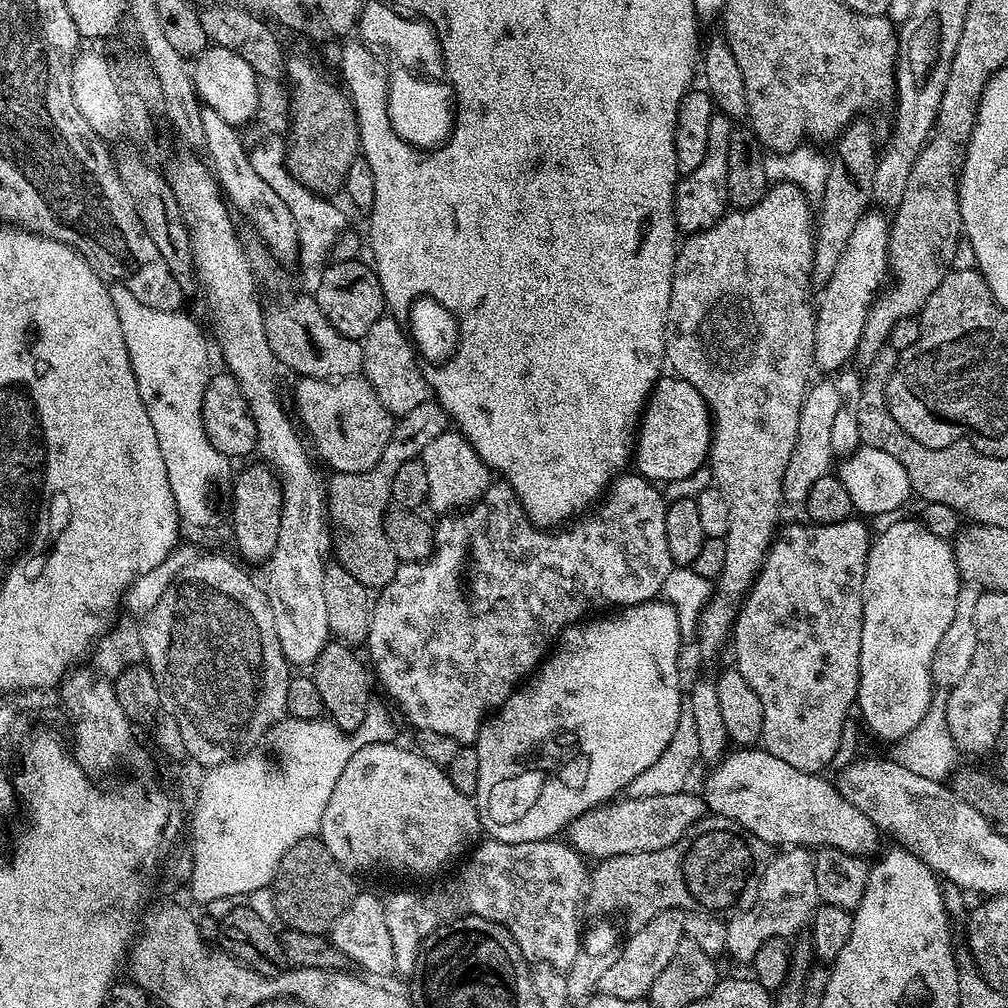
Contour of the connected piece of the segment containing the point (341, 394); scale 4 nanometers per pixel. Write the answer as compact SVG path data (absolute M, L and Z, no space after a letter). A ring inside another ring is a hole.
M357 374L354 376L347 376L346 378L342 378L341 380L319 380L318 378L310 378L309 376L301 376L299 379L295 381L296 384L296 412L295 415L298 417L300 415L300 420L304 423L303 431L306 433L308 431L308 436L312 439L311 447L314 449L316 447L316 452L321 456L322 459L328 460L328 464L333 473L338 472L360 472L360 471L368 471L378 462L380 458L382 458L383 451L386 450L388 443L392 438L392 430L394 425L394 417L391 412L389 412L386 406L382 406L382 402L378 398L378 394L374 389L372 389L372 383L370 381L364 379L363 375Z

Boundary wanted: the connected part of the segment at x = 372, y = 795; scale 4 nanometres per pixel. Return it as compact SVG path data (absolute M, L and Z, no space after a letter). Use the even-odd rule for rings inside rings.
M396 742L367 744L346 762L348 792L362 796L362 802L370 802L364 806L376 808L376 804L380 804L380 810L364 810L364 826L358 826L358 832L354 826L344 828L344 848L334 850L331 859L349 873L368 872L371 868L405 868L412 876L432 876L455 852L467 853L474 842L481 839L480 813L476 811L473 797L456 790L445 769L434 766L430 758L422 758L420 752L408 748L399 748Z

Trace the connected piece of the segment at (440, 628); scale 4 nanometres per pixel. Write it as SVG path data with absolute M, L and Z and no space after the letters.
M628 474L617 475L608 485L602 502L585 511L579 518L573 519L570 526L560 526L555 530L537 528L525 514L520 499L516 497L507 482L489 484L484 495L475 504L439 517L440 525L438 523L435 525L432 552L429 556L419 563L401 563L393 580L379 589L377 596L380 597L376 596L371 605L366 652L368 656L376 652L376 659L370 662L375 679L377 681L380 679L384 683L385 690L397 700L396 704L400 712L405 708L412 708L412 712L420 712L420 704L416 704L416 700L424 696L424 700L428 700L428 704L436 704L436 708L440 708L444 716L464 716L464 712L482 712L487 717L493 710L505 704L521 681L545 659L546 653L553 647L554 641L565 628L592 614L587 612L592 612L595 608L612 610L617 606L647 604L649 600L657 599L661 595L663 583L674 567L670 558L670 546L666 546L668 504L663 491L653 481L646 480L639 474L624 475Z

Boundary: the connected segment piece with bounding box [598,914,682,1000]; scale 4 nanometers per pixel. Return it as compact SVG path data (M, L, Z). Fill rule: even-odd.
M661 914L653 918L650 923L635 929L632 937L623 941L623 948L618 955L617 962L606 971L600 980L599 991L606 996L622 998L623 1000L642 1000L652 991L654 978L662 974L666 962L674 958L677 941L681 939L682 928L676 922L675 915Z

